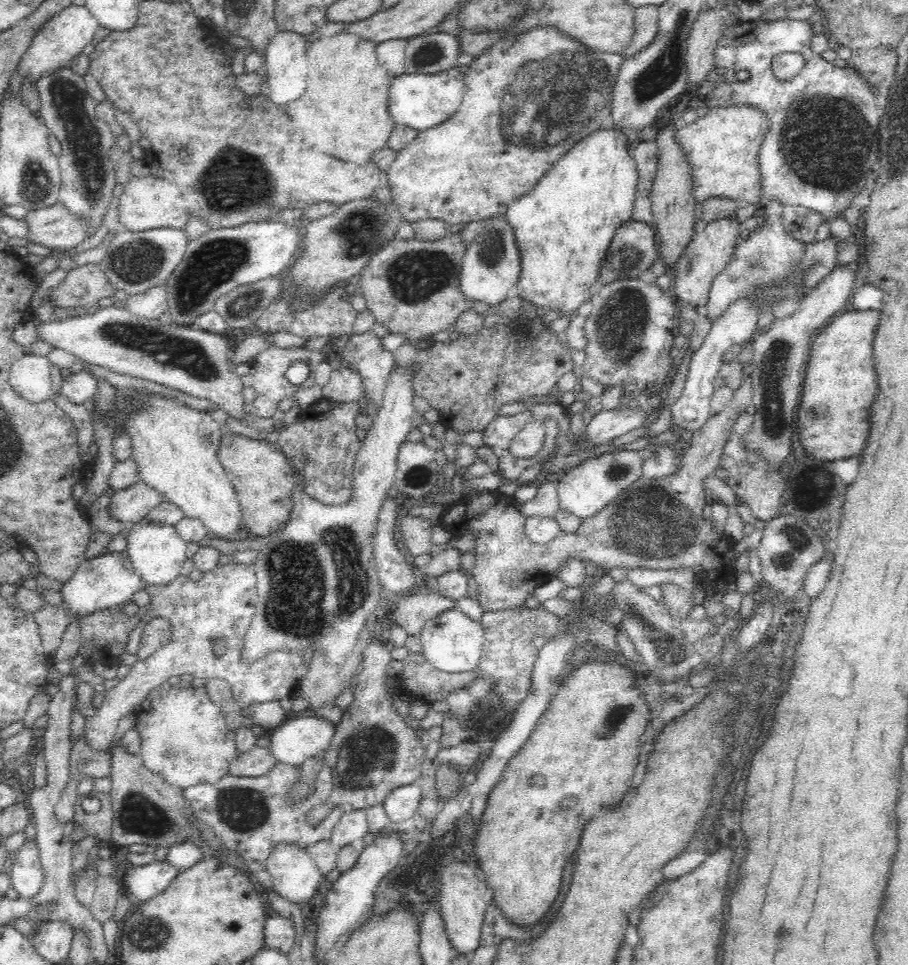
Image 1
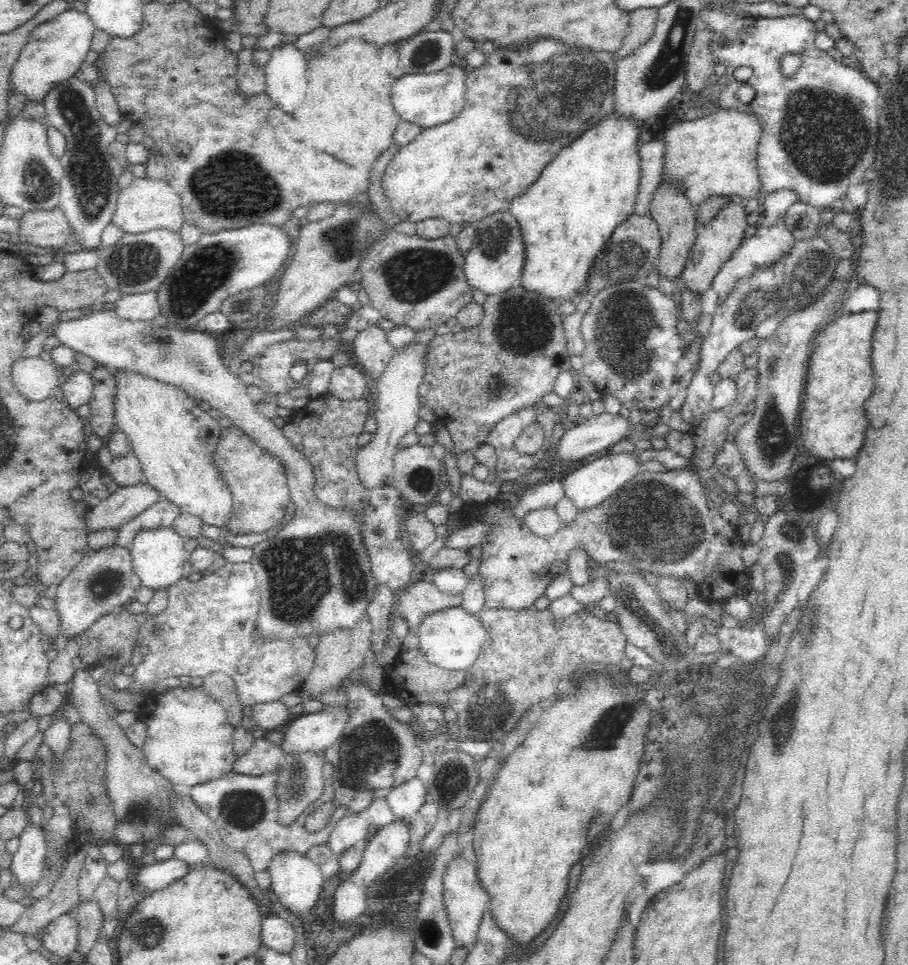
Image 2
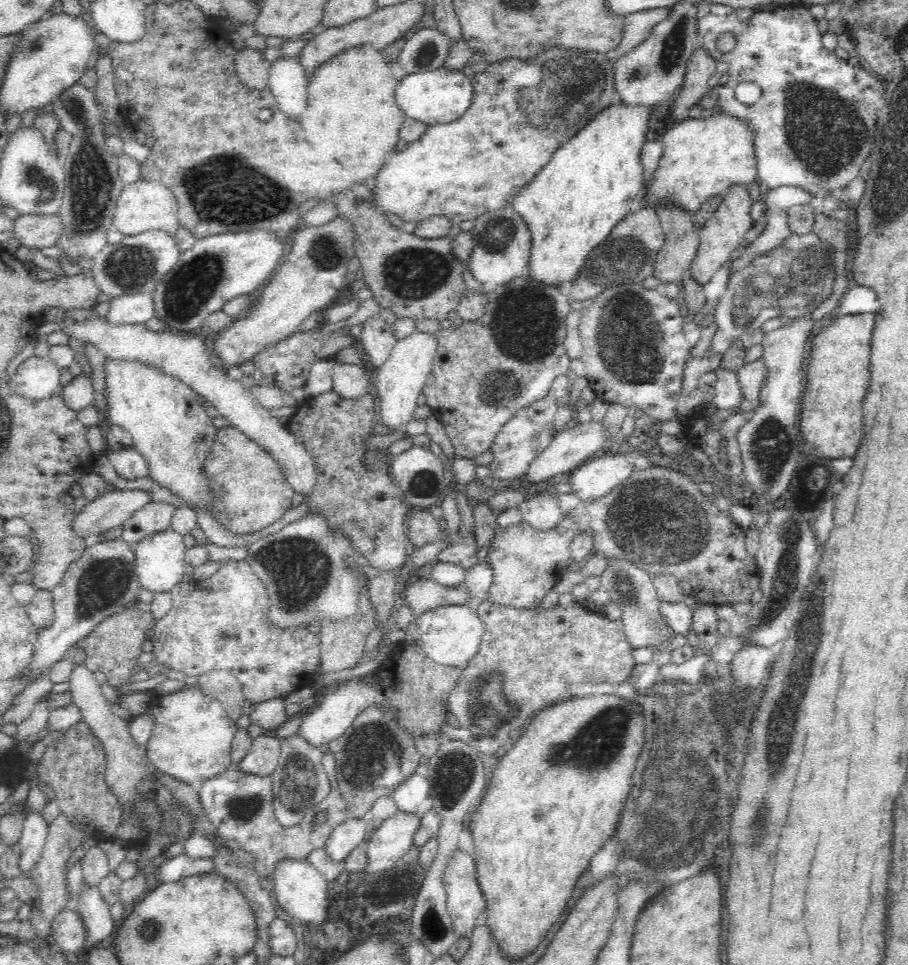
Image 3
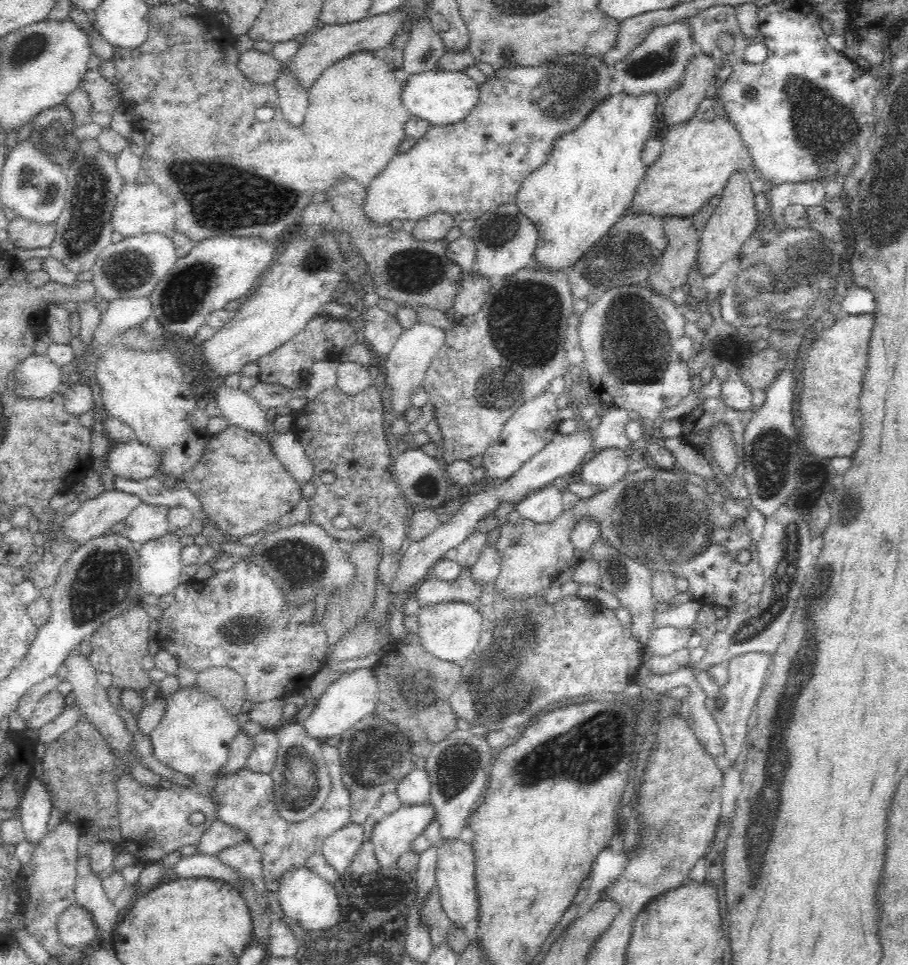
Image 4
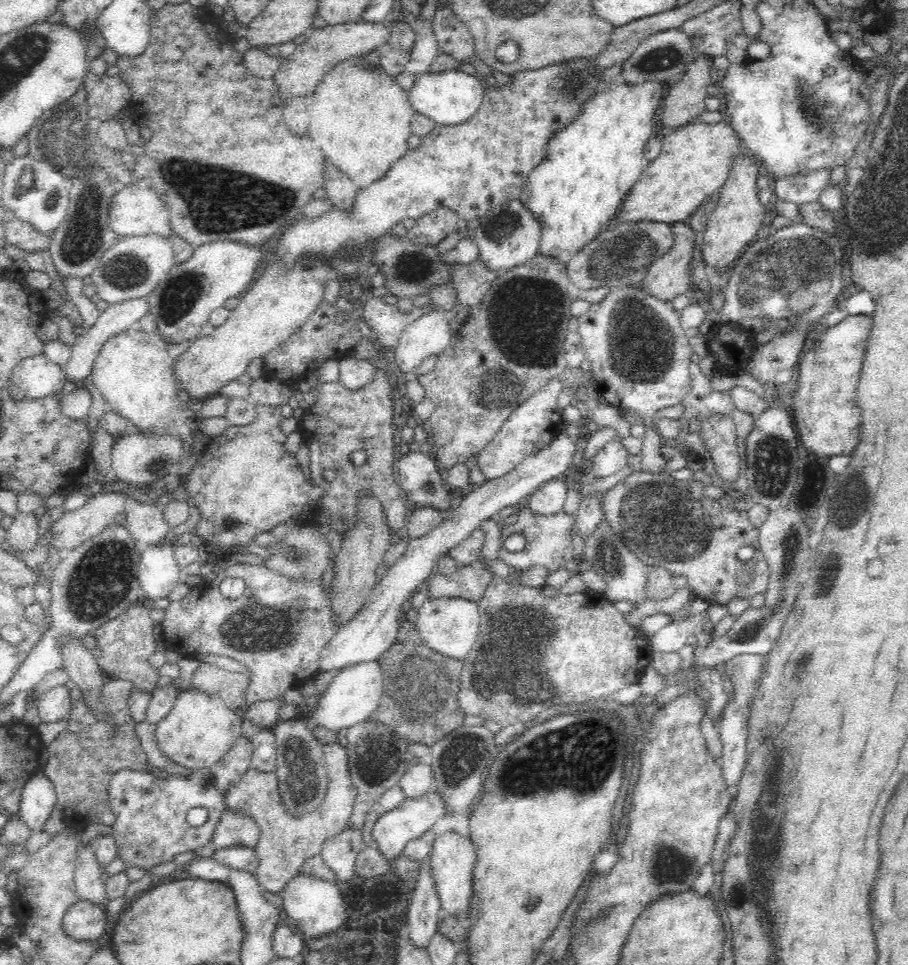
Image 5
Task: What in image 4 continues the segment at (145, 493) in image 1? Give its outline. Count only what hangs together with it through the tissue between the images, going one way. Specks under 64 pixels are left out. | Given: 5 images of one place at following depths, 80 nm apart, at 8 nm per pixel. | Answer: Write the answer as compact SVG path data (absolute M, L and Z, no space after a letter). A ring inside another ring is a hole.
M117 489L102 491L87 499L58 525L62 537L78 547L86 542L104 536L113 524L124 521L131 510L142 500L140 497Z

